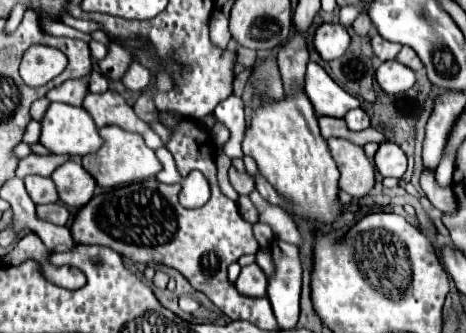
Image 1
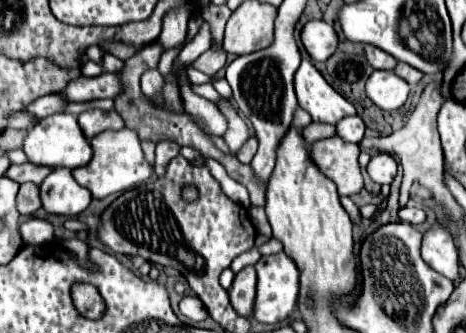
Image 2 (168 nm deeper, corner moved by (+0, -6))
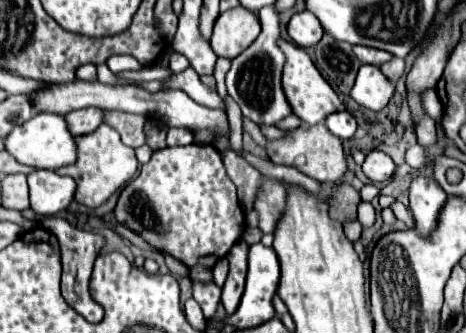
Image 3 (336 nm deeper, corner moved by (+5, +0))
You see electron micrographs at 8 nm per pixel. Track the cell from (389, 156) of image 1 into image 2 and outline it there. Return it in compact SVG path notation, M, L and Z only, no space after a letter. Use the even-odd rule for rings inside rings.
M375 154L367 164L367 172L377 184L391 184L397 174L397 162L391 154Z

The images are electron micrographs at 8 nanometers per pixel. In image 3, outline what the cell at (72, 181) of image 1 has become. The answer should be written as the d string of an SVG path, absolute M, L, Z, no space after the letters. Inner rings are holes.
M34 170L28 174L30 208L42 216L52 216L68 208L76 182L70 176L58 176L52 170Z

